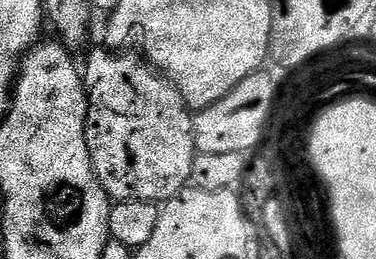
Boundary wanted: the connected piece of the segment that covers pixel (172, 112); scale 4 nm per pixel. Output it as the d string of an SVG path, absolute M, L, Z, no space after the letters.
M99 48L88 58L88 67L83 67L82 77L84 85L88 91L88 115L86 116L86 148L90 152L90 160L94 172L98 176L98 180L102 184L102 188L106 188L109 198L113 203L129 202L130 200L138 200L139 202L155 202L163 204L169 198L173 198L175 194L179 194L191 183L192 169L194 168L194 156L197 154L196 149L196 123L194 121L193 111L182 100L182 96L178 92L178 88L172 85L171 81L165 75L161 74L143 53L124 54L128 52L113 52L107 48Z

